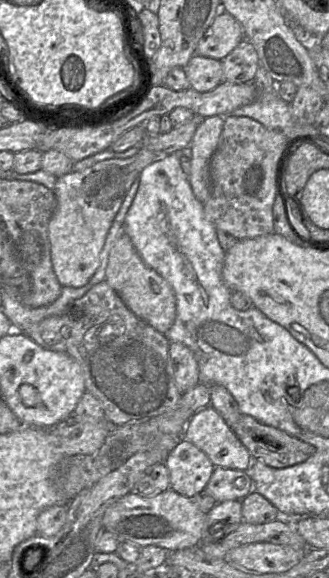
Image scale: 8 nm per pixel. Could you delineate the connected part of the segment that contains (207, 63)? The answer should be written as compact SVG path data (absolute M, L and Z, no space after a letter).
M194 54L184 67L189 87L198 92L207 92L223 80L221 60Z

